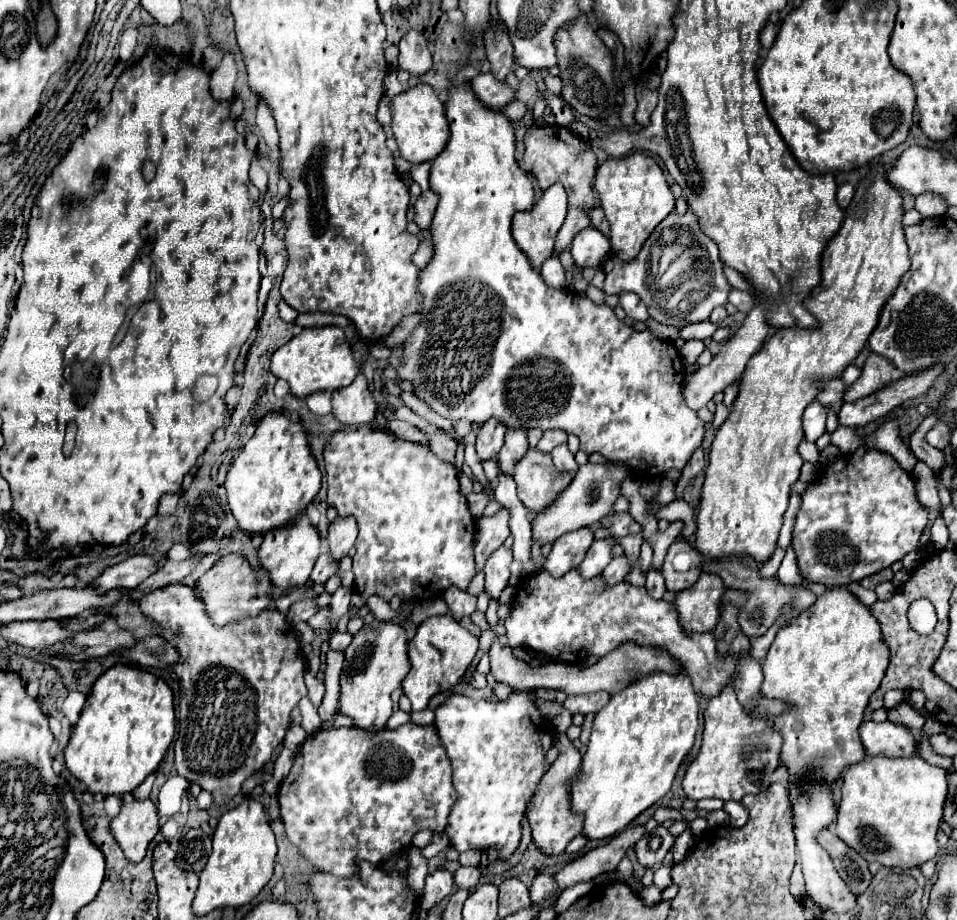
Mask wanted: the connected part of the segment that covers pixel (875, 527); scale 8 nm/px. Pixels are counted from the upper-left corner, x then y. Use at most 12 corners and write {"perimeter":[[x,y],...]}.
{"perimeter":[[859,448],[801,494],[791,544],[835,588],[917,550],[927,510]]}

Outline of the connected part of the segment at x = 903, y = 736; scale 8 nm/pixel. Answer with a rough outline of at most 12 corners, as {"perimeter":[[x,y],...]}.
{"perimeter":[[863,722],[867,756],[913,756],[917,742],[901,724]]}

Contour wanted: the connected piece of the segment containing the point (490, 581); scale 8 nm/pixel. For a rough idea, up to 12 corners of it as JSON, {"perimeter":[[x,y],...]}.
{"perimeter":[[505,546],[489,556],[485,592],[499,600],[513,554]]}

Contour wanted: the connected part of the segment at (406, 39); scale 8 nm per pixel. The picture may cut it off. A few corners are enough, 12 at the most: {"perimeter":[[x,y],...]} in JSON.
{"perimeter":[[415,30],[399,42],[399,68],[411,76],[431,70],[425,38]]}

